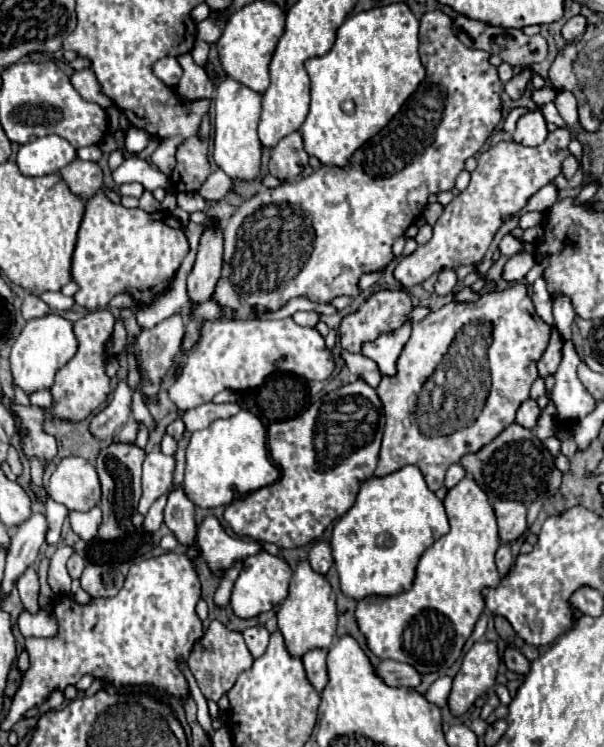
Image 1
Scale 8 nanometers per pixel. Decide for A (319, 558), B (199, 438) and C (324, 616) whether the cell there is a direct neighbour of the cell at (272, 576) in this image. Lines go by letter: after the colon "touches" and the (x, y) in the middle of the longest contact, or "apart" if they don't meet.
A: apart
B: apart
C: touches (287, 590)

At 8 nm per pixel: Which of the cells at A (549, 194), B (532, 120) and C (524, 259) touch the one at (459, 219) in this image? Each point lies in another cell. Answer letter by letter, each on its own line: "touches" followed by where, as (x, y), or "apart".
A: touches (535, 193)
B: touches (530, 145)
C: apart

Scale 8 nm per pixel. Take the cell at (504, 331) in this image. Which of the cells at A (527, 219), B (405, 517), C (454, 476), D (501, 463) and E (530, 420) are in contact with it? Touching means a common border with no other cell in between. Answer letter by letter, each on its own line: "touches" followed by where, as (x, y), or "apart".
A: apart
B: touches (416, 467)
C: touches (446, 471)
D: touches (487, 443)
E: touches (519, 407)

